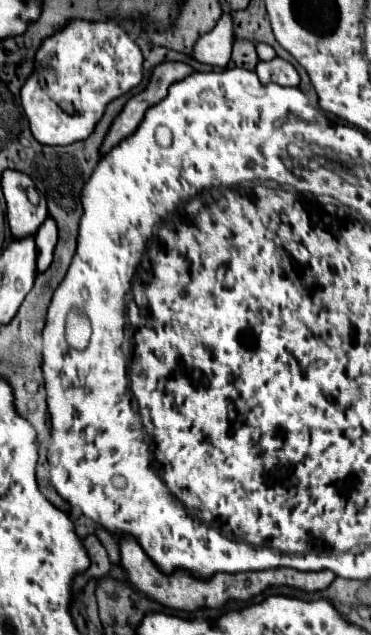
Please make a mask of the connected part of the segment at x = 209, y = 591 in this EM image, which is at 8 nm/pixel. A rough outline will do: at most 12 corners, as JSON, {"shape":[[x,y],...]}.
{"shape":[[116,538],[128,580],[176,610],[220,608],[268,586],[324,590],[330,570],[192,578],[164,574],[136,538]]}

